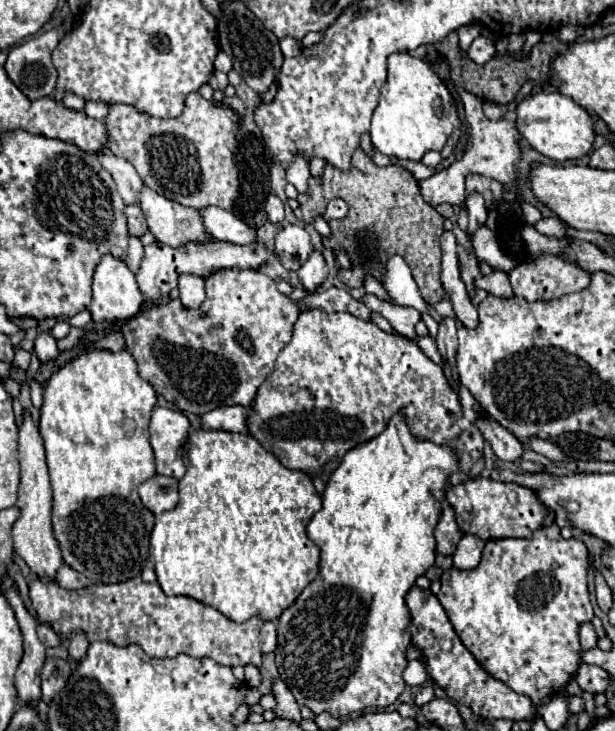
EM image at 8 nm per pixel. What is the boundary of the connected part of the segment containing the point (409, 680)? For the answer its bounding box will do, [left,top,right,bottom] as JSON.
[404,660,428,686]

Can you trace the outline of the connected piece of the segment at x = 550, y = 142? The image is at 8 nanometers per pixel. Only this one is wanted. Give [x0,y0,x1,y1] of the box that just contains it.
[516,92,594,162]

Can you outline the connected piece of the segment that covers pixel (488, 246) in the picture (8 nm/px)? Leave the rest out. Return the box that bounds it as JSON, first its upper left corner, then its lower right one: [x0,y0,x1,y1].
[471,226,518,272]

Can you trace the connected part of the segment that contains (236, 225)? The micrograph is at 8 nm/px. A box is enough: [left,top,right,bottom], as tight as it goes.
[200,206,256,244]

